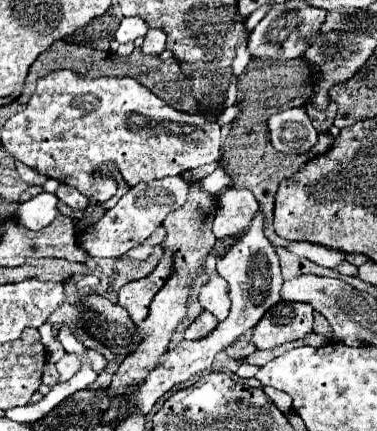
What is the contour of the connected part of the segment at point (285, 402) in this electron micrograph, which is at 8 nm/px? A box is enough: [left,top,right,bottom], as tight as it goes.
[263,388,291,413]

